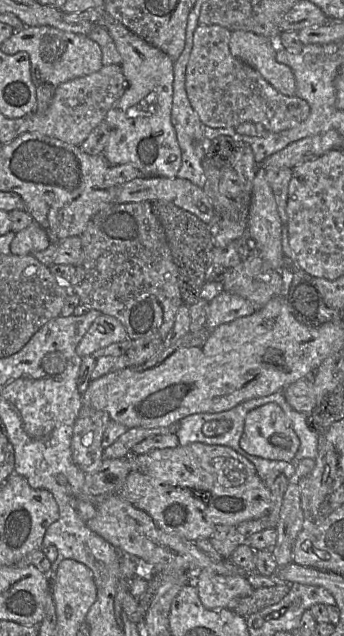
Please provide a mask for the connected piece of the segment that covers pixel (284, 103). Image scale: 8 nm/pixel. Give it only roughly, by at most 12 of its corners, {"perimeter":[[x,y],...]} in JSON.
{"perimeter":[[199,25],[186,92],[211,128],[280,132],[310,105],[283,95]]}

